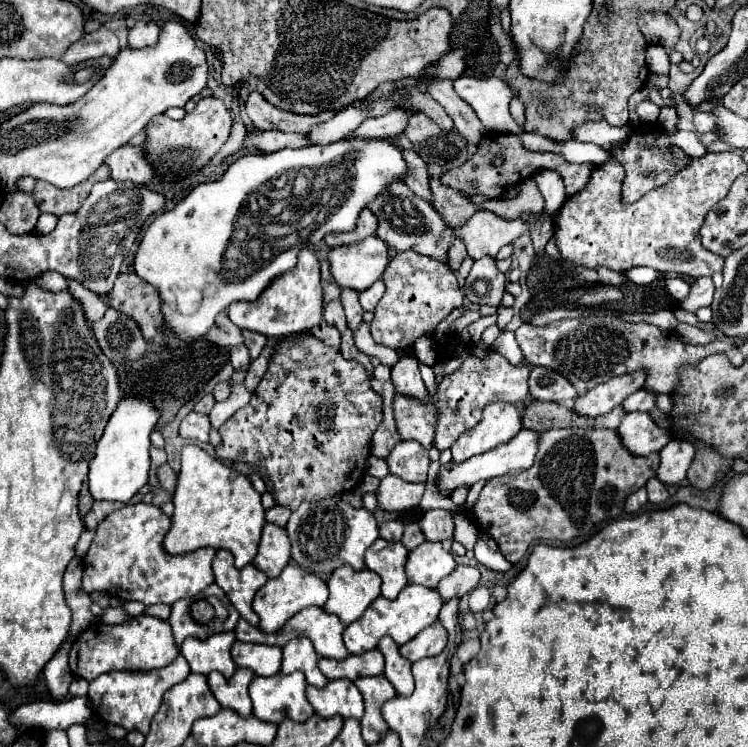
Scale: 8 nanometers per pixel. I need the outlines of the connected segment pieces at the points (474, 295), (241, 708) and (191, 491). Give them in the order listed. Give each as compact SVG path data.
M481 257L463 285L463 295L475 305L499 305L505 293L505 275L499 273L491 257Z
M237 669L231 679L225 679L221 673L213 671L207 675L207 683L221 707L229 707L241 717L249 717L253 713L253 707L247 687L253 681L253 677L255 673L251 669Z
M185 445L181 451L181 471L177 475L173 505L171 529L163 539L167 553L181 555L201 547L213 547L229 549L239 569L253 561L265 525L265 509L261 505L261 495L253 489L251 481L231 465L219 463L219 459L197 445Z

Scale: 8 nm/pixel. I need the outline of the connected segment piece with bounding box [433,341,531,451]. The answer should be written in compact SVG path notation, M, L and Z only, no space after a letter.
M453 341L451 349L441 351L441 355L445 359L459 357L463 361L463 367L459 371L453 371L453 373L445 375L443 383L439 383L437 395L433 397L435 405L439 407L439 421L437 421L433 445L439 451L449 449L463 431L473 429L481 421L481 411L487 403L505 401L505 403L521 405L521 403L527 401L527 395L529 395L527 379L529 379L529 371L531 371L529 363L523 363L523 365L515 367L495 351L489 353L489 357L479 359L479 357L469 355L469 345L465 345L461 341Z

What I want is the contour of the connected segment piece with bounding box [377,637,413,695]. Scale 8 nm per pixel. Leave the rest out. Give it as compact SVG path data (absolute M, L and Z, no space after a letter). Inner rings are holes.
M381 637L377 649L385 657L385 677L395 687L397 695L411 695L413 693L413 675L411 675L411 661L407 661L399 653L399 645L391 637Z

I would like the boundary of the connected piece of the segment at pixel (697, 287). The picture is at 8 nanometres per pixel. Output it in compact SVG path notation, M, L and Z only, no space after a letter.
M697 279L693 285L691 285L691 291L689 291L689 297L685 297L685 301L681 303L681 307L685 311L691 311L695 313L699 307L709 307L711 301L713 301L713 291L715 287L711 285L709 279Z

